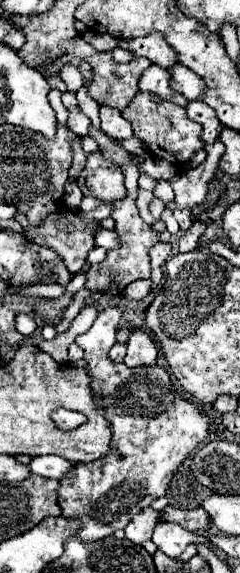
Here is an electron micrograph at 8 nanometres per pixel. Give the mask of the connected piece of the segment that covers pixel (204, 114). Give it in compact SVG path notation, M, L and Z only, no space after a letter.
M190 101L185 110L188 118L202 125L202 139L206 143L211 144L218 138L219 131L217 128L222 125L212 108L202 101Z

